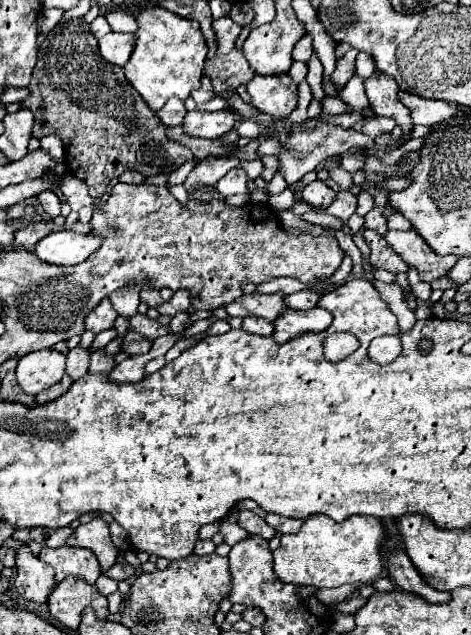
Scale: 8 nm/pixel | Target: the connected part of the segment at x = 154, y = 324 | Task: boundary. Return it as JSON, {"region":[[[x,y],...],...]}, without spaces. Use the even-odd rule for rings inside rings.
{"region":[[[136,313],[136,315],[130,319],[130,329],[142,333],[142,335],[148,337],[148,339],[156,339],[156,337],[162,337],[162,335],[168,335],[168,333],[170,333],[168,327],[160,325],[156,319],[150,319],[150,317],[142,315],[142,313]]]}

